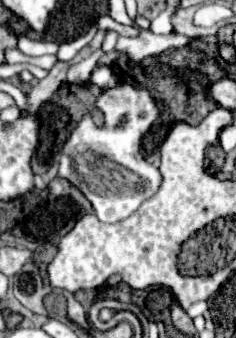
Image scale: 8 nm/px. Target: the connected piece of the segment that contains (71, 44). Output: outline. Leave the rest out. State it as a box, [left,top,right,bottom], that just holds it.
[56,26,97,62]

